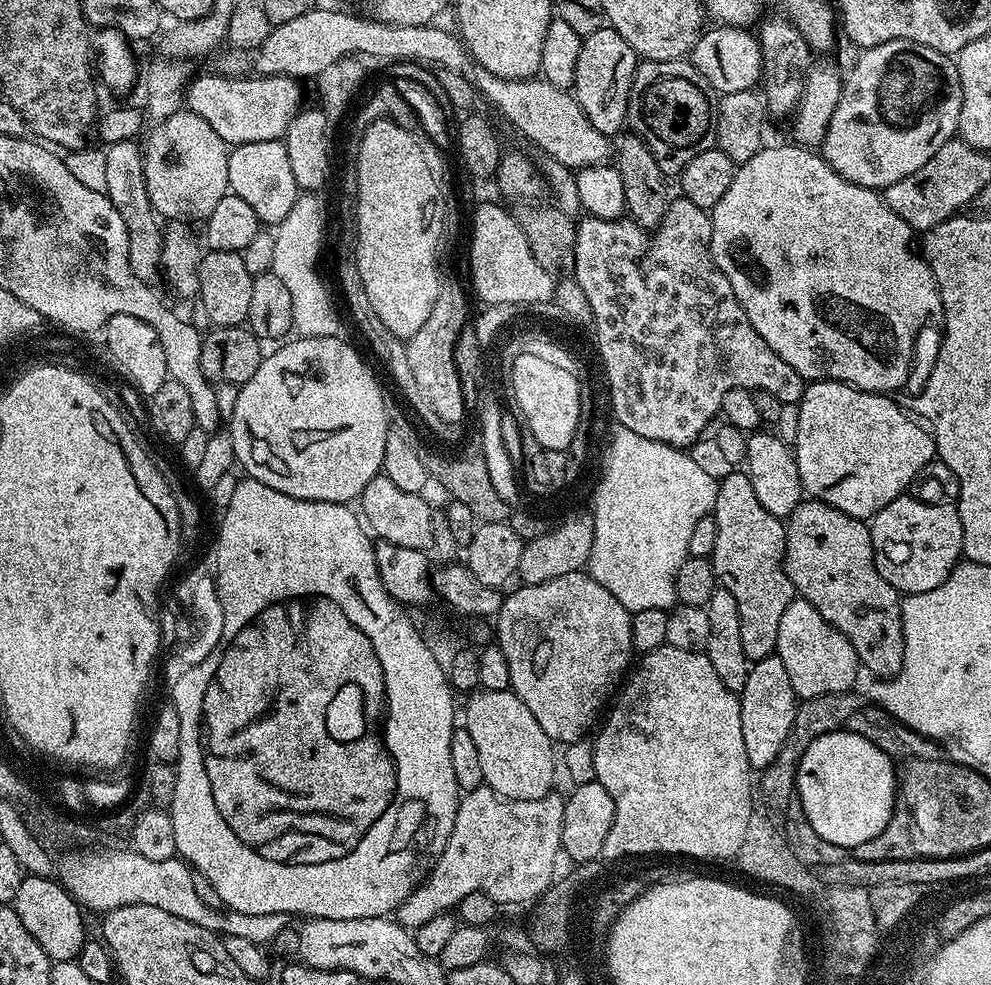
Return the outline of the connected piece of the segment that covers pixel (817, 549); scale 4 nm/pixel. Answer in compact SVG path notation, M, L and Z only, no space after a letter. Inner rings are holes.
M802 499L794 511L786 517L786 527L784 530L784 572L790 578L795 595L799 599L810 602L810 606L814 606L814 610L818 610L818 614L822 614L822 618L826 618L826 622L830 622L830 626L837 628L847 638L850 646L854 646L857 660L860 661L865 669L869 668L873 672L873 677L887 678L898 674L898 670L902 666L902 658L904 657L902 618L900 617L902 596L901 593L896 591L894 586L890 586L890 582L886 582L886 578L882 578L882 574L878 574L876 563L874 562L874 554L872 553L872 530L865 521L842 514L842 510L838 510L821 500Z

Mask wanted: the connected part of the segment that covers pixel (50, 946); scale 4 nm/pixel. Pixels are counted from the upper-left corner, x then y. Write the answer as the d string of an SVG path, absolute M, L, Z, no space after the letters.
M25 875L18 887L14 911L18 914L18 918L22 918L22 926L30 930L34 942L38 942L42 950L46 950L49 960L53 962L75 960L80 955L86 939L85 913L76 903L75 898L64 889L59 879L52 876Z

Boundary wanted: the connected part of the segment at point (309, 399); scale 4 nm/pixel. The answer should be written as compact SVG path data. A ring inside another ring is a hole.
M339 335L300 336L295 339L281 343L277 347L281 347L277 352L269 351L265 355L264 361L258 366L258 370L254 370L254 378L250 378L250 382L239 385L234 410L230 414L230 420L232 420L230 435L235 463L239 467L244 467L248 471L247 475L251 479L257 480L263 487L273 488L282 494L290 494L299 500L321 500L335 504L348 504L360 497L362 490L366 490L370 478L381 475L382 472L382 454L386 454L386 430L390 419L388 408L384 405L384 392L380 389L375 374L368 369L367 362L346 341L340 340Z

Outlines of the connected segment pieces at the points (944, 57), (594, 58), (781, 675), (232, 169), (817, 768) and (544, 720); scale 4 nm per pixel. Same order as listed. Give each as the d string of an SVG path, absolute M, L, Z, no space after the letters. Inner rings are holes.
M891 40L865 48L859 55L843 77L840 101L824 135L822 155L834 171L842 174L842 178L863 188L883 190L926 166L946 141L957 135L964 91L955 59L947 52L930 50L930 46L909 40Z
M611 26L594 30L594 34L582 39L582 50L578 50L578 66L571 91L591 126L604 136L615 137L625 127L628 95L637 63L638 57L630 42L626 42L626 38L622 38L622 34L618 34Z
M773 654L755 661L748 669L746 686L742 686L738 695L742 714L742 743L746 745L748 767L763 770L771 765L786 741L798 703L794 686L790 686L790 674L786 674L786 666L782 666L782 658Z
M283 139L235 145L228 153L228 186L231 195L242 198L242 202L253 208L261 225L279 226L286 214L290 214L290 206L294 206L298 195Z
M845 730L822 734L810 742L794 773L796 796L810 826L814 826L826 842L845 850L854 850L862 842L870 842L870 838L886 831L888 823L893 823L894 809L898 804L898 772L892 769L892 764L893 757L887 756L874 742Z
M584 570L562 574L562 578L550 582L524 584L517 592L501 599L494 617L494 640L500 645L502 654L506 654L506 666L510 666L510 688L557 745L567 746L589 735L588 727L597 723L612 683L629 671L634 660L631 621L632 613L622 606L622 602L618 602L606 586L598 586L598 582L594 582L594 578Z

